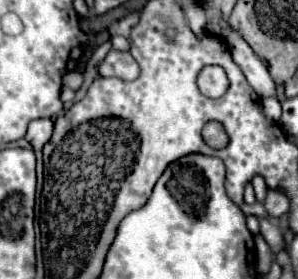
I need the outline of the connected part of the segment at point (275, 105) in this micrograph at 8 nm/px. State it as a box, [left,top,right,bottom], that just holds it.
[261,97,281,123]

